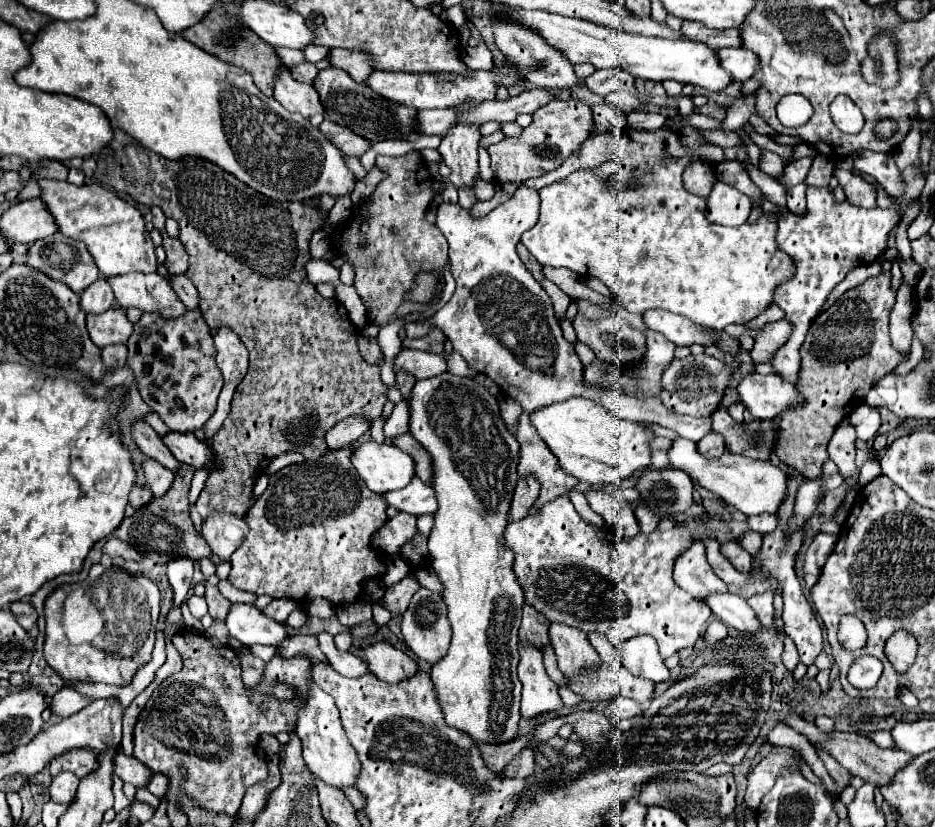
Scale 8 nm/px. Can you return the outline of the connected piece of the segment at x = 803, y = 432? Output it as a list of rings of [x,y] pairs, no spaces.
[[[883,272],[875,278],[867,278],[863,284],[847,290],[829,310],[819,314],[801,346],[801,370],[799,370],[799,392],[805,396],[803,408],[795,408],[781,416],[781,436],[779,448],[775,450],[781,464],[797,470],[803,478],[817,480],[823,472],[823,464],[829,458],[827,444],[835,432],[835,428],[853,412],[859,404],[865,402],[869,388],[885,374],[897,368],[905,360],[889,340],[889,312],[895,304],[895,292],[891,290],[891,274]]]

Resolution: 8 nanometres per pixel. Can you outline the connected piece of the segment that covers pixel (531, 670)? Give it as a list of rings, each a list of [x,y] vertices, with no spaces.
[[[519,644],[519,680],[523,684],[521,716],[535,718],[545,712],[555,712],[563,708],[557,684],[547,676],[543,668],[543,656],[529,644]]]

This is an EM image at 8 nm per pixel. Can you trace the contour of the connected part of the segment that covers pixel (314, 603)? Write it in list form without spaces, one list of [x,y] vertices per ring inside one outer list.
[[[311,600],[307,604],[307,614],[317,618],[329,618],[335,614],[335,610],[333,610],[333,604],[327,604],[327,600]]]

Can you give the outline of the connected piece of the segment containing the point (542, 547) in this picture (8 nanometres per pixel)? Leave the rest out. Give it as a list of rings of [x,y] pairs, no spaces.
[[[563,494],[545,504],[539,514],[507,524],[503,538],[505,544],[515,552],[513,572],[523,588],[525,604],[533,606],[549,622],[563,622],[583,632],[601,632],[615,648],[625,644],[627,638],[649,634],[657,640],[661,656],[669,658],[681,648],[693,646],[713,614],[707,604],[683,592],[683,588],[679,588],[673,580],[673,564],[679,558],[679,552],[683,552],[683,548],[695,540],[689,528],[683,524],[667,532],[655,530],[651,534],[623,538],[617,532],[597,530],[585,524],[575,512],[569,494]]]

